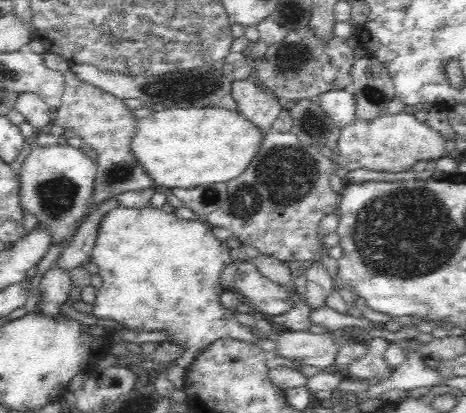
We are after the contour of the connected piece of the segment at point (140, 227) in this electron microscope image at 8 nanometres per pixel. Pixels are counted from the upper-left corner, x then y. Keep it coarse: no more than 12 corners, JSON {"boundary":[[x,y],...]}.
{"boundary":[[121,206],[91,260],[94,317],[166,331],[188,370],[256,343],[224,307],[230,247],[208,225]]}

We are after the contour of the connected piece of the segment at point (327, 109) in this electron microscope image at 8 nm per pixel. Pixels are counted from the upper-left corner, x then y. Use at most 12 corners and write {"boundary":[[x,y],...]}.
{"boundary":[[332,88],[315,100],[338,128],[356,117],[354,95]]}

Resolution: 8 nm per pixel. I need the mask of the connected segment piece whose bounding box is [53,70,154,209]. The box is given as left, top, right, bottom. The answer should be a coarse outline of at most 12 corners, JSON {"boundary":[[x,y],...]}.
{"boundary":[[64,73],[53,124],[97,154],[94,205],[154,187],[122,99]]}

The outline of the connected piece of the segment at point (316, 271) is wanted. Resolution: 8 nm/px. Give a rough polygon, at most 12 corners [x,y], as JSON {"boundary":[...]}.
{"boundary":[[318,261],[306,269],[304,302],[326,306],[334,281]]}

